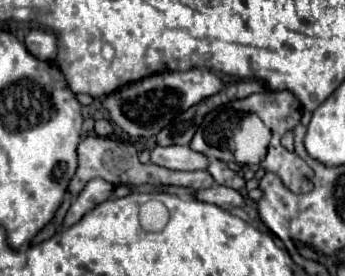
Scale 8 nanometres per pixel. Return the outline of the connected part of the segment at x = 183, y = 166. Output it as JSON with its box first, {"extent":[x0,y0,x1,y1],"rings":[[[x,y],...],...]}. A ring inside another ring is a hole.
{"extent":[151,145,207,171],"rings":[[[169,145],[169,147],[155,147],[151,151],[151,163],[165,167],[165,169],[177,169],[177,171],[195,171],[195,169],[207,169],[207,157],[203,153],[197,153],[189,149],[187,145]]]}

